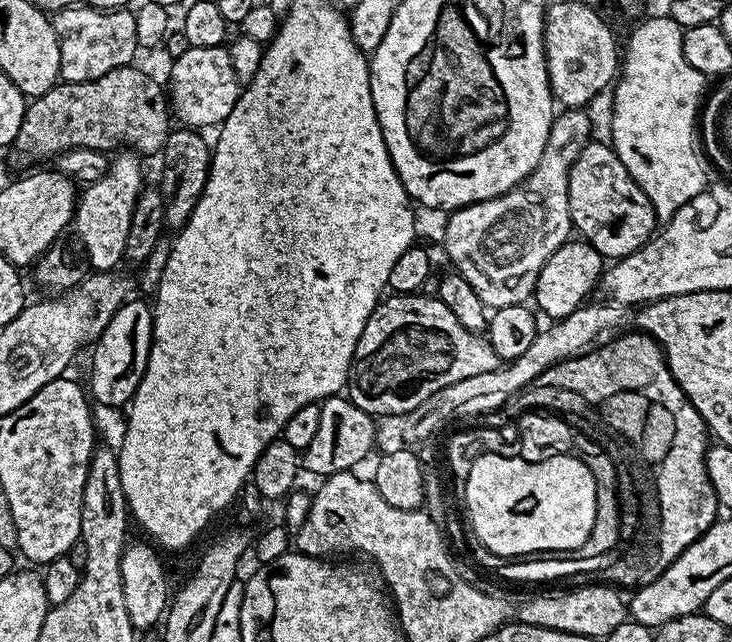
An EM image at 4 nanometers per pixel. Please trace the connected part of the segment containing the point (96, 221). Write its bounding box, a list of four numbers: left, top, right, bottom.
[74,154,142,270]

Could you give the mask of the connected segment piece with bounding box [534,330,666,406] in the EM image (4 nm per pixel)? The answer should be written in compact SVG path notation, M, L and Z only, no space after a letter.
M631 330L625 336L620 336L617 340L612 340L609 344L601 343L591 350L585 350L578 356L572 356L569 360L560 360L557 364L548 368L539 378L534 381L536 386L554 386L563 390L572 390L577 394L582 394L588 406L596 406L596 396L603 399L608 398L608 392L614 394L619 391L638 391L651 389L658 373L665 371L666 357L664 349L654 337L647 332Z

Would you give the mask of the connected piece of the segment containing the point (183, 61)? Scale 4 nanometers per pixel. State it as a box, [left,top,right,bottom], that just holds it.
[168,45,242,130]

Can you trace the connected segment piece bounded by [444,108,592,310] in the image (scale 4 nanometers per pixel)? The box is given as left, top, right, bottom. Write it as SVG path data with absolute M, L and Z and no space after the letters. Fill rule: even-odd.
M568 108L561 112L561 116L559 113L552 121L548 145L544 148L538 166L521 184L492 200L479 200L477 204L455 209L444 228L444 248L452 259L451 267L470 282L488 310L525 303L535 293L538 274L542 274L542 266L546 266L550 254L567 244L573 235L568 175L580 151L590 143L591 136L588 135L592 132L592 120L587 116L587 111L580 108Z

